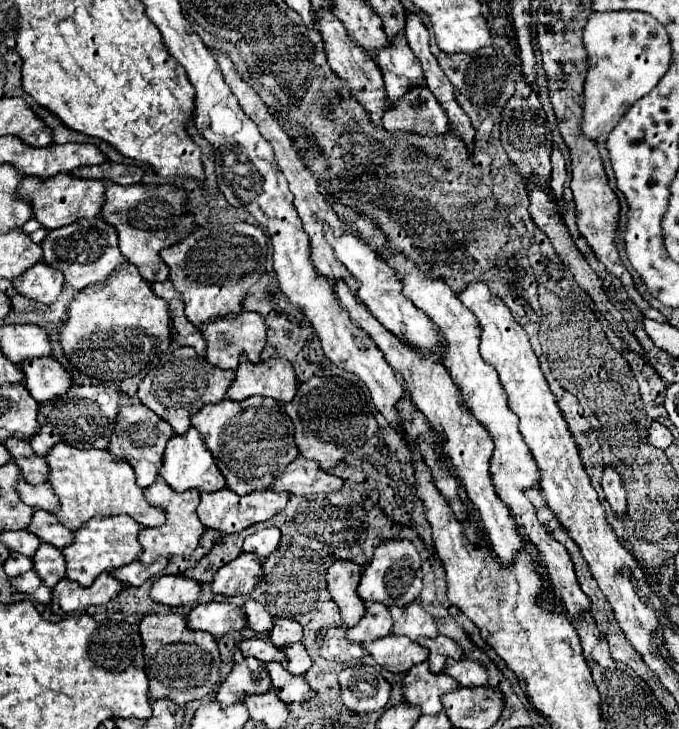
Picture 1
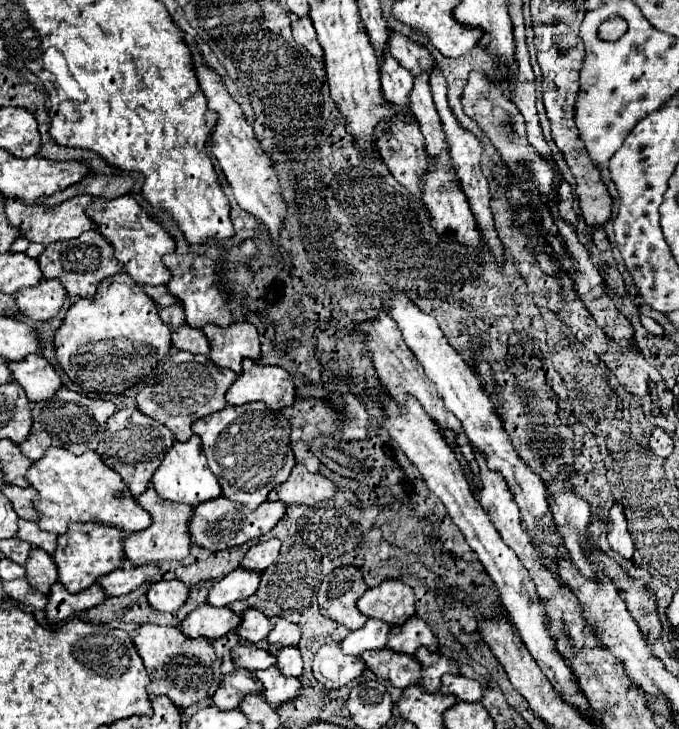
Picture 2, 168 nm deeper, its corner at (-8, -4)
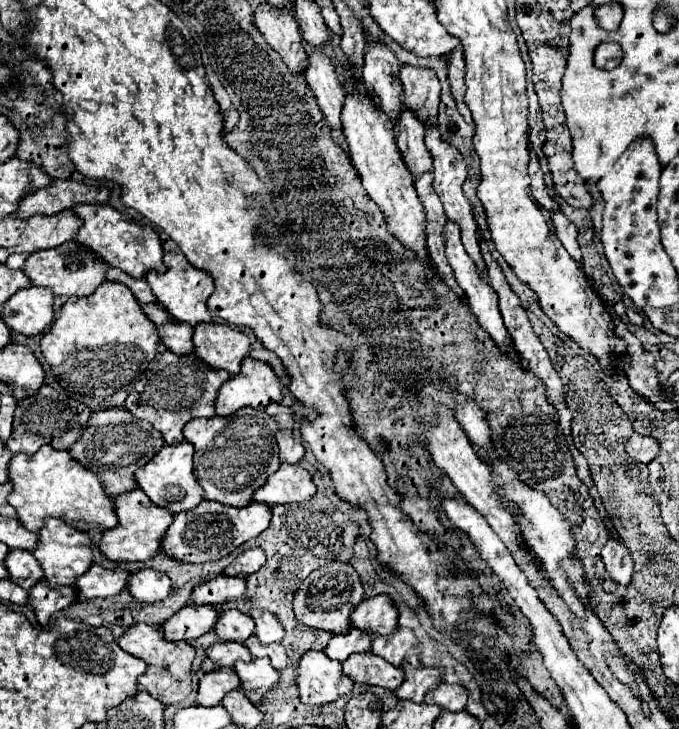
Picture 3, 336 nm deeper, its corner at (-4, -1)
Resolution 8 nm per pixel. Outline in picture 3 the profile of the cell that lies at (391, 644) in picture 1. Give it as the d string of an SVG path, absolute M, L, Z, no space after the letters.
M372 651L350 655L342 663L342 667L344 667L344 673L348 673L348 677L354 679L354 683L380 685L390 691L396 691L404 681L402 667L388 663L380 655L374 655Z

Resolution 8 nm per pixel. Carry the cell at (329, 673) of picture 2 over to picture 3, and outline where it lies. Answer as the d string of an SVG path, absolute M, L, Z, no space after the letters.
M306 651L300 659L296 677L300 699L308 705L322 705L346 695L354 681L344 675L342 663L330 659L324 651Z

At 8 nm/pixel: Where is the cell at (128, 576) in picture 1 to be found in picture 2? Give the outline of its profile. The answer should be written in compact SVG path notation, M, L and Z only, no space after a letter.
M130 566L130 568L116 568L112 574L106 574L104 578L98 578L96 582L108 596L124 596L144 582L150 582L156 574L156 568L152 566Z

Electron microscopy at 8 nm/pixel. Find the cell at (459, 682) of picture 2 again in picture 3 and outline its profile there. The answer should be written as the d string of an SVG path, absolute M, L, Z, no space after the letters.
M440 683L432 693L430 693L430 701L436 705L442 705L448 711L462 711L466 707L468 701L468 693L462 685L454 683Z

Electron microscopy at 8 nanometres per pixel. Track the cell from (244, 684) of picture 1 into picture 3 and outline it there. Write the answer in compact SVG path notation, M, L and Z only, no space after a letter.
M216 667L214 671L206 673L198 685L198 699L196 703L202 707L218 705L226 693L240 687L240 677L230 667Z

